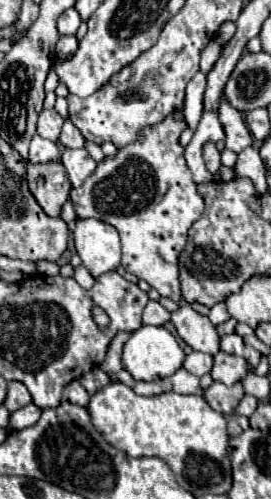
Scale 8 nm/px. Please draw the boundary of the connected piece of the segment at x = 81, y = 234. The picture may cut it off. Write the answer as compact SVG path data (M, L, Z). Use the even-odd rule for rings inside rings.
M76 218L72 234L76 242L76 252L94 278L118 268L120 236L114 226L94 218Z

